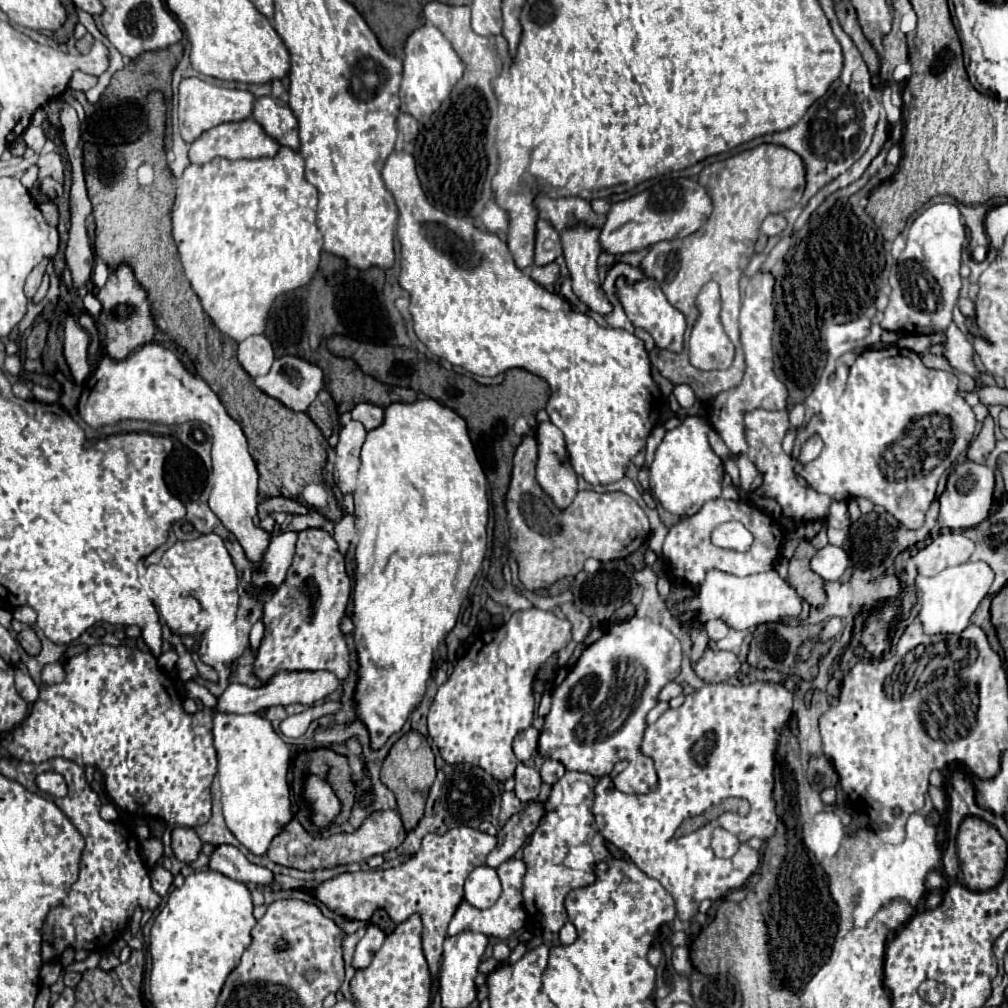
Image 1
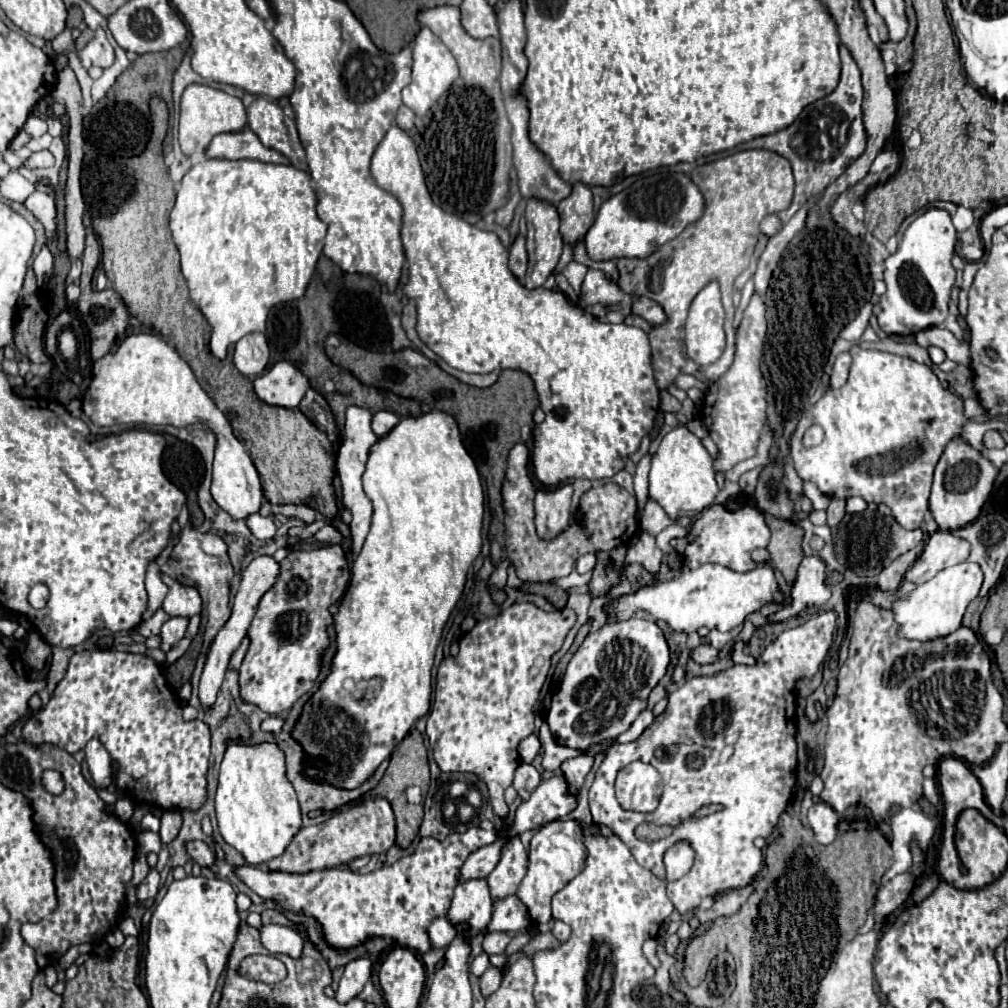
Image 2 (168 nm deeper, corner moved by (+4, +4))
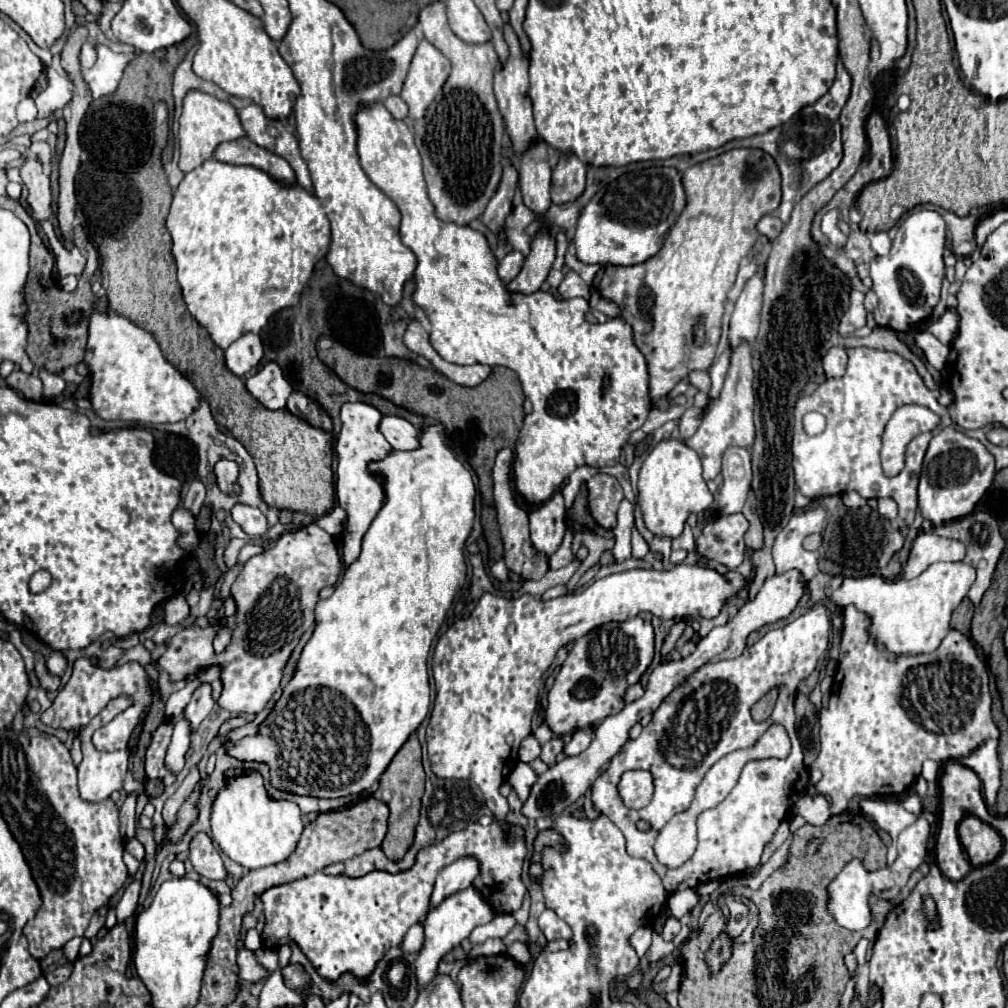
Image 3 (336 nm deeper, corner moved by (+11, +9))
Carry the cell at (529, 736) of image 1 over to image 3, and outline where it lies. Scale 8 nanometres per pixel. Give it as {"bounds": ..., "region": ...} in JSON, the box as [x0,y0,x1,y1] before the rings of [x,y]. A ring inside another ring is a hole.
{"bounds":[519,735,541,763],"region":[[[527,735],[519,745],[519,759],[529,763],[529,761],[537,759],[539,753],[541,753],[541,745],[537,743],[537,739],[533,735]]]}

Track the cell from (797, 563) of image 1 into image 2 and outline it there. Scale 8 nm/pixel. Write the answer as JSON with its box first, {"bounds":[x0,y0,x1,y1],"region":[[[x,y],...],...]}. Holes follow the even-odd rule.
{"bounds":[764,514,804,582],"region":[[[764,514],[764,518],[772,532],[772,538],[770,538],[766,550],[770,552],[774,566],[784,574],[784,578],[788,582],[792,582],[792,580],[796,580],[796,570],[804,558],[802,548],[800,548],[804,530],[792,522],[778,520],[770,514]]]}

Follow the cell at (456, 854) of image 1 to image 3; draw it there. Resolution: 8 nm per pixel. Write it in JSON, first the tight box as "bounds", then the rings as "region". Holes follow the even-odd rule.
{"bounds":[261,821,527,981],"region":[[[493,821],[489,827],[471,823],[465,829],[447,835],[439,843],[423,847],[417,853],[413,867],[399,873],[371,871],[363,877],[347,877],[317,871],[309,877],[269,887],[261,893],[265,905],[265,929],[261,933],[263,945],[277,947],[295,941],[311,959],[317,973],[329,981],[337,979],[345,971],[351,971],[355,977],[367,977],[383,953],[391,945],[403,941],[413,923],[425,921],[437,873],[457,857],[465,855],[481,861],[473,886],[485,901],[497,911],[515,913],[527,893],[521,879],[527,855],[523,829],[513,825],[513,843],[507,843],[499,823]]]}

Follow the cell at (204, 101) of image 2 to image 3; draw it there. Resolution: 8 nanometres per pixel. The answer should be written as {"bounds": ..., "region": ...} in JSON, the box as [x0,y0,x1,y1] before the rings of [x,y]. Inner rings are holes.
{"bounds":[179,91,243,171],"region":[[[189,91],[183,99],[183,111],[179,117],[179,167],[181,171],[191,171],[195,165],[201,165],[205,159],[209,159],[215,151],[215,147],[223,141],[233,141],[243,137],[243,125],[239,121],[239,115],[235,107],[227,101],[219,101],[213,95],[201,93],[201,91]]]}

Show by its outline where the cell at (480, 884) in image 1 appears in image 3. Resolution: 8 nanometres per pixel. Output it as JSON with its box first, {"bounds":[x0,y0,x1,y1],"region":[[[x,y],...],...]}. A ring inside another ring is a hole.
{"bounds":[415,887,493,987],"region":[[[467,887],[461,889],[449,897],[445,897],[437,907],[433,907],[427,915],[427,919],[423,921],[425,927],[425,945],[421,949],[421,955],[415,961],[415,975],[419,981],[419,987],[425,987],[433,977],[435,977],[435,969],[439,959],[449,953],[453,947],[457,947],[463,939],[467,939],[471,935],[471,931],[483,923],[489,923],[493,919],[493,911],[487,905],[487,901],[481,897],[481,893],[475,887]]]}

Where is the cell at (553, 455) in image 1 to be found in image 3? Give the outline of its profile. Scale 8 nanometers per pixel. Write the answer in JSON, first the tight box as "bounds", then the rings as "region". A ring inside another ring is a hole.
{"bounds":[529,491,567,555],"region":[[[557,491],[545,503],[535,505],[529,511],[529,523],[531,523],[531,543],[537,547],[539,553],[553,555],[567,529],[565,501],[561,491]]]}

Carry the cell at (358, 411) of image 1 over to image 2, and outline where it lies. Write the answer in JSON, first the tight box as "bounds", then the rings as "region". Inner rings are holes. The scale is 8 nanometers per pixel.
{"bounds":[372,412,400,438],"region":[[[374,412],[374,420],[372,420],[372,430],[378,438],[384,438],[396,424],[400,422],[400,416],[392,414],[392,412]]]}

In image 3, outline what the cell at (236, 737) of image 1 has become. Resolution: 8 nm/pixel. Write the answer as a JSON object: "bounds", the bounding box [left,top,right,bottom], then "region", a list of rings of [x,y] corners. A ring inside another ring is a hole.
{"bounds":[211,767,303,869],"region":[[[245,767],[227,769],[223,773],[225,785],[215,795],[211,807],[211,831],[213,841],[223,849],[227,857],[247,869],[259,869],[263,865],[273,865],[287,859],[299,841],[303,831],[301,811],[297,803],[285,799],[273,799],[259,771],[249,771]]]}

